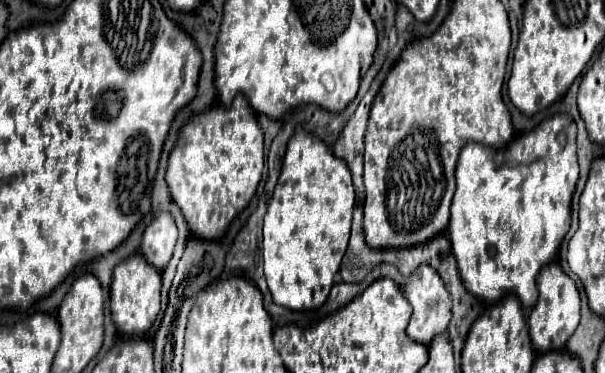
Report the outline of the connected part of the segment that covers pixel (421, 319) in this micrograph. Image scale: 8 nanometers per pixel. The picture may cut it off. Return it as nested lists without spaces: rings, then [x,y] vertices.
[[[420,266],[412,272],[410,282],[404,286],[404,294],[414,308],[410,324],[406,328],[406,334],[410,336],[410,340],[430,344],[434,340],[434,336],[440,336],[442,332],[448,330],[448,322],[452,318],[452,298],[448,294],[442,278],[430,266]]]

